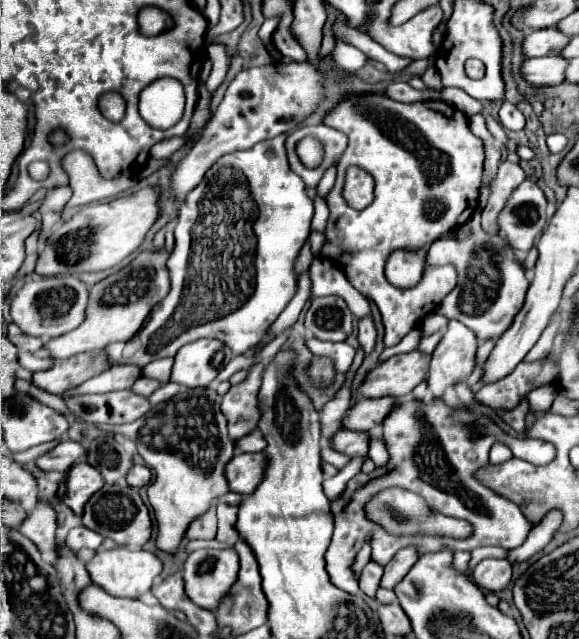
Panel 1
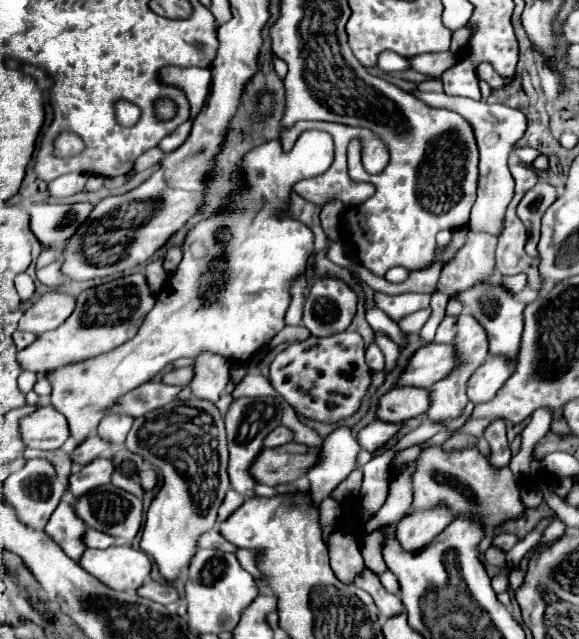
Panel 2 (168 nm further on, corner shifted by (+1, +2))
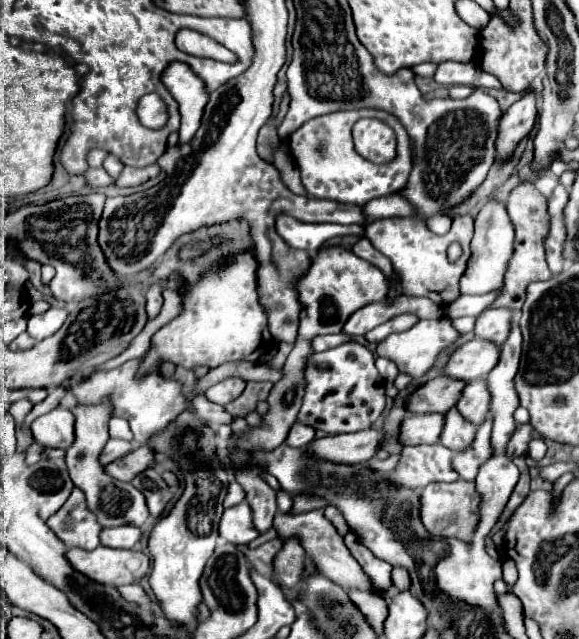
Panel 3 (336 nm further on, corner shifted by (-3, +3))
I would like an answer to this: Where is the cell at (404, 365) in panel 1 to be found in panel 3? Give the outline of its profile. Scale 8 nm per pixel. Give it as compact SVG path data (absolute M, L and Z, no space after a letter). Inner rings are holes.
M472 339L454 351L444 369L444 375L452 375L464 381L486 377L500 359L498 349L500 347L492 341Z

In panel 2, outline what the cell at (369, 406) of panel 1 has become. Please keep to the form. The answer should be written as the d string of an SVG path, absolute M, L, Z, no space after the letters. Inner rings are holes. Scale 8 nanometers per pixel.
M396 386L384 396L380 396L376 418L382 422L404 422L424 414L426 408L428 408L426 390L412 388L412 386Z

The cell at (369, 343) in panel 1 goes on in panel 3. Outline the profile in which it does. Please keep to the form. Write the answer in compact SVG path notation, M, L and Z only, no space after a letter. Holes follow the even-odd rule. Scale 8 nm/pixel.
M378 357L378 359L376 359L376 369L378 369L378 373L382 375L384 381L394 381L396 375L398 375L398 367L396 367L390 359Z

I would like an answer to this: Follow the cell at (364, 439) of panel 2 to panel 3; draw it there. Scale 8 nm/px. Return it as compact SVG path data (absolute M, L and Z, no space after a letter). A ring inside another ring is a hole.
M414 413L408 415L402 421L400 429L400 441L404 445L422 445L422 443L436 443L440 439L444 427L444 415L442 413Z

